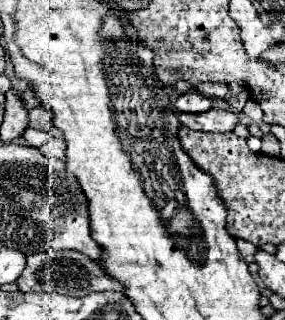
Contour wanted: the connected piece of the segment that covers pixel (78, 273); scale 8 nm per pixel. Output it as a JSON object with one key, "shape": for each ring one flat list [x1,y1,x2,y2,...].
{"shape":[[64,250,64,252,36,252,28,256,28,264,22,270,20,278,16,280,20,292,58,292,66,296,86,296,90,292,104,292,104,290,124,290,124,286,110,278,102,266,88,260,80,252]]}

